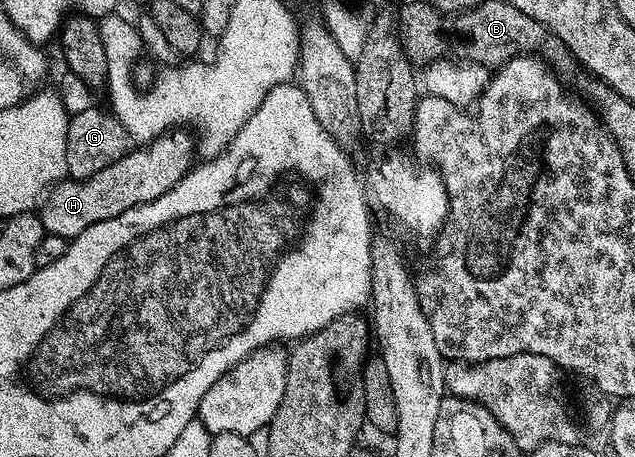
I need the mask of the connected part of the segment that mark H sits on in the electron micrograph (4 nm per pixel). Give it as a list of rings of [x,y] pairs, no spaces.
[[[173,128],[143,147],[133,148],[110,163],[110,167],[102,167],[98,175],[90,175],[84,181],[61,179],[55,182],[38,205],[38,216],[45,233],[65,239],[77,237],[86,231],[86,227],[94,227],[94,223],[114,219],[122,211],[130,211],[170,191],[188,172],[192,163],[190,153],[192,145],[194,149],[194,141],[188,138],[188,133],[187,128]]]

